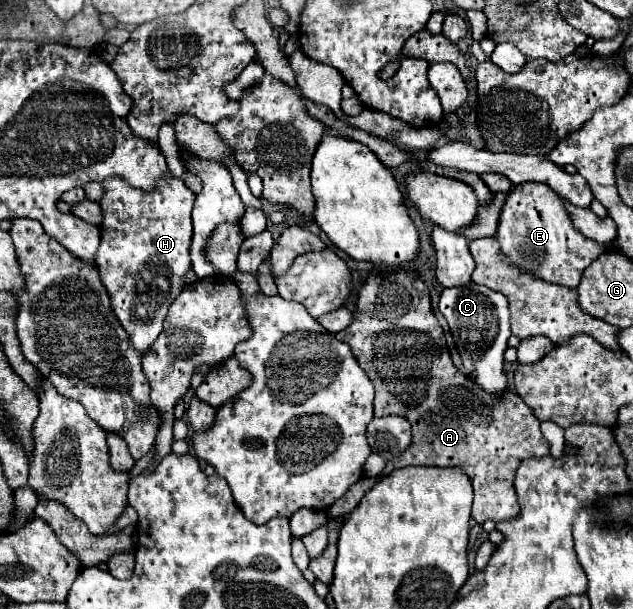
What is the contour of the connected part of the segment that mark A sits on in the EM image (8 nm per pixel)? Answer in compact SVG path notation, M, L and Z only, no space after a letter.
M383 270L379 274L369 274L363 286L357 290L357 310L353 312L353 322L335 334L337 340L351 346L353 356L357 358L359 366L365 370L369 380L375 386L375 416L387 416L397 414L411 422L413 428L413 440L411 446L397 458L387 460L385 470L375 478L363 478L355 482L347 490L343 498L339 498L331 510L327 512L331 516L347 516L355 510L359 504L359 498L375 484L381 476L391 474L397 468L405 466L459 466L463 468L475 490L473 500L473 520L477 524L483 524L485 520L507 520L519 514L519 502L515 494L515 470L519 464L533 456L547 456L549 454L549 442L543 438L539 430L539 420L529 410L529 406L513 392L507 392L501 402L497 402L495 396L483 392L473 384L473 380L465 374L461 374L447 350L447 342L443 336L443 328L437 322L433 308L431 308L431 296L425 282L419 278L419 274L409 270Z

